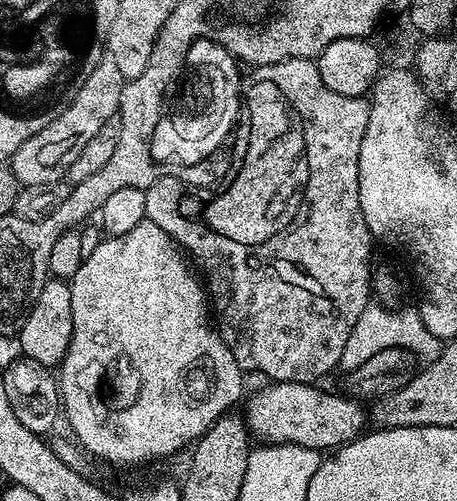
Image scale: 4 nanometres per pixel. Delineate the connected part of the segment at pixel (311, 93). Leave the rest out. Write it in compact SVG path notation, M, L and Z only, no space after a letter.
M286 59L280 63L255 67L252 72L245 79L245 93L251 95L251 123L255 123L255 131L251 131L251 155L247 155L247 167L243 167L239 183L231 187L231 195L227 195L227 199L219 199L215 207L207 207L207 219L203 219L203 223L191 223L191 215L179 215L179 191L175 191L175 183L163 183L156 178L155 184L146 188L145 219L153 225L161 225L161 229L169 233L169 237L194 260L197 267L199 262L198 270L205 280L214 326L240 369L245 373L256 371L259 375L268 375L268 380L277 383L315 383L322 375L329 374L335 366L343 363L349 333L353 333L357 317L365 313L368 303L373 299L373 267L370 267L373 240L361 213L359 192L361 137L365 137L365 125L369 125L371 105L363 97L345 97L341 93L333 93L333 89L321 81L318 62L309 59Z

